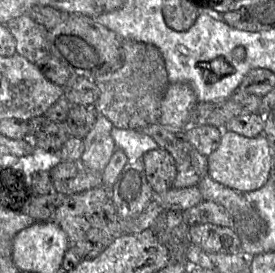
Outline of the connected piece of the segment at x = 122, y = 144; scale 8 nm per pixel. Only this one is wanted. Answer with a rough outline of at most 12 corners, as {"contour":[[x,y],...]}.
{"contour":[[113,126],[116,148],[128,163],[142,160],[146,152],[159,148],[140,130]]}

